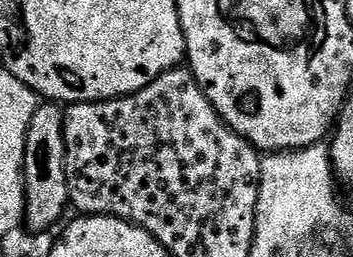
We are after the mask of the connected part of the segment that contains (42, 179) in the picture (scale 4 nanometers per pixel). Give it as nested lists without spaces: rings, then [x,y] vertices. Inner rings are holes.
[[[57,104],[38,105],[27,128],[25,155],[25,221],[33,230],[49,230],[70,209],[67,184],[67,144],[65,143],[65,110]]]

